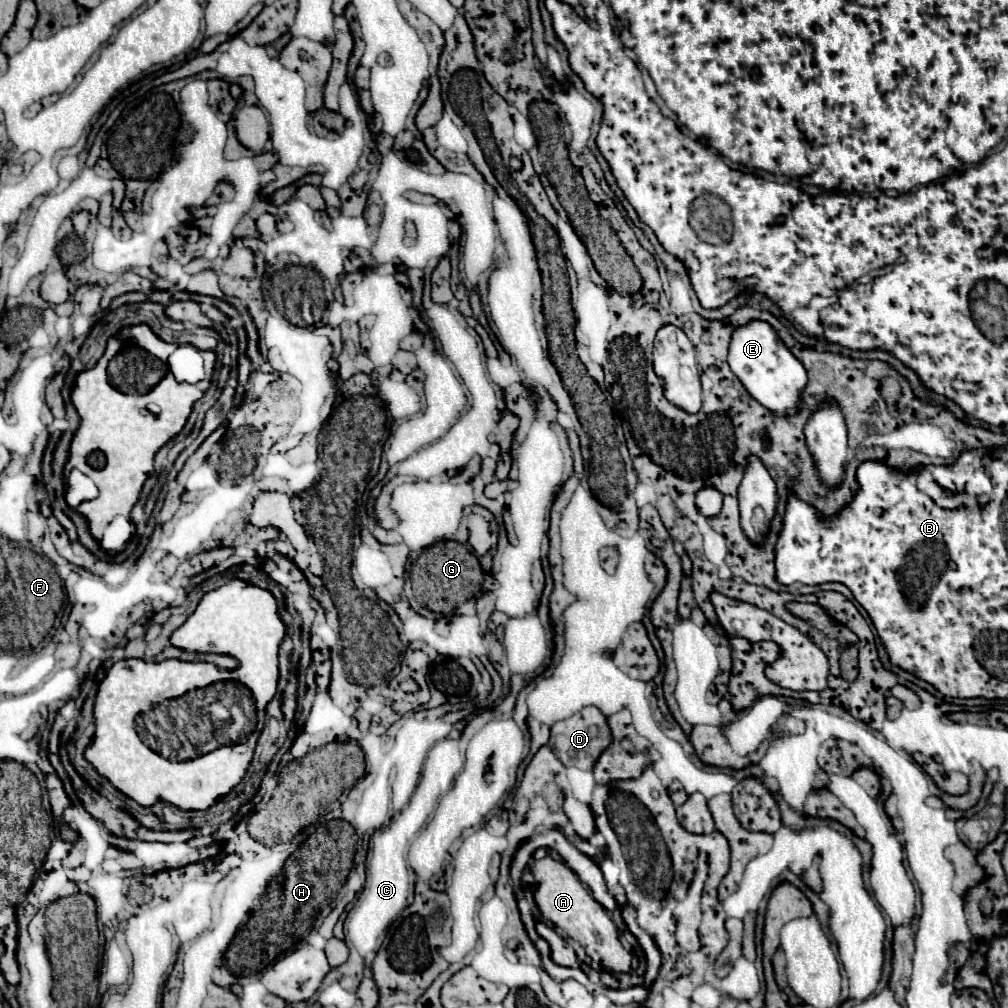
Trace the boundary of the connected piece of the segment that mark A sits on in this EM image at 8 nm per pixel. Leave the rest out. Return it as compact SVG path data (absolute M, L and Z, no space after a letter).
M546 856L542 860L536 860L532 866L534 882L536 882L536 904L546 920L550 920L558 930L568 934L572 940L576 940L588 956L602 964L610 972L628 972L632 964L632 954L622 946L618 928L610 920L604 906L600 906L588 886L580 882L580 878L570 870L564 862L554 860L552 856Z

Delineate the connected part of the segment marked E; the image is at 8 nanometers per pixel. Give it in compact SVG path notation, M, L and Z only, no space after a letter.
M750 320L746 326L738 326L730 340L728 354L730 370L740 378L744 388L756 398L760 404L776 410L776 414L794 414L800 404L800 394L808 382L806 370L802 362L786 348L786 344L778 338L774 328L762 320Z

